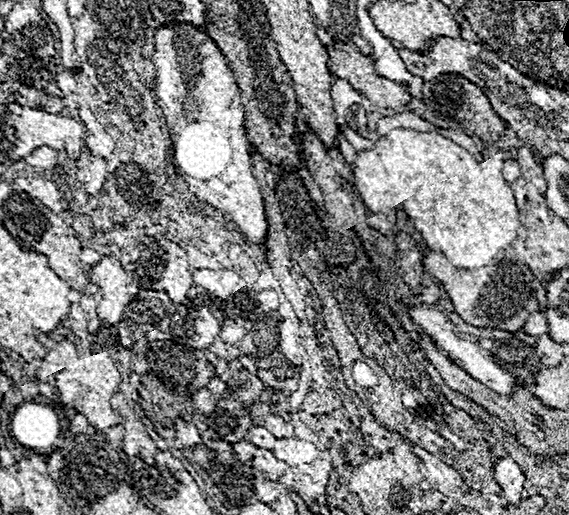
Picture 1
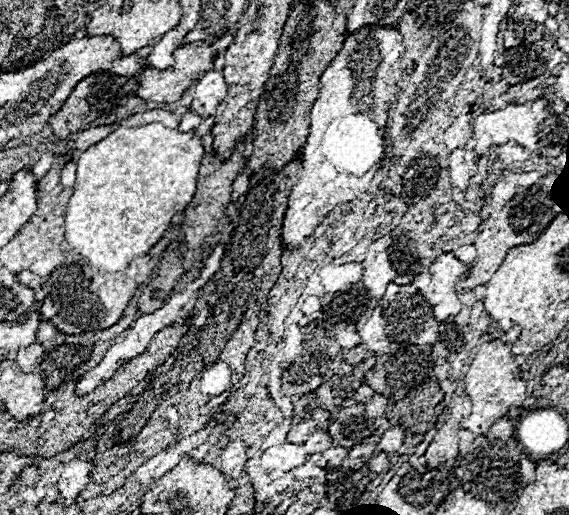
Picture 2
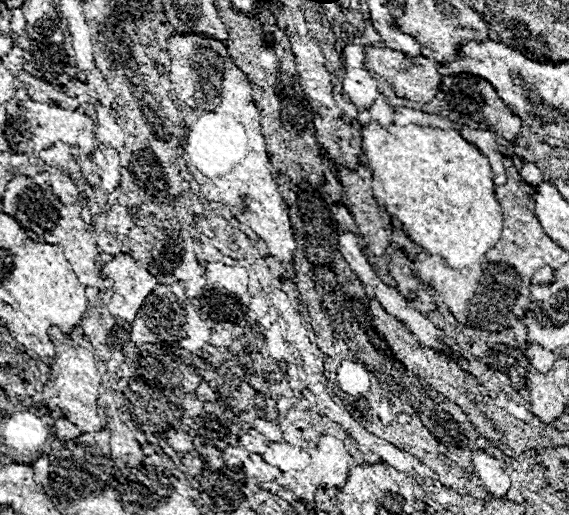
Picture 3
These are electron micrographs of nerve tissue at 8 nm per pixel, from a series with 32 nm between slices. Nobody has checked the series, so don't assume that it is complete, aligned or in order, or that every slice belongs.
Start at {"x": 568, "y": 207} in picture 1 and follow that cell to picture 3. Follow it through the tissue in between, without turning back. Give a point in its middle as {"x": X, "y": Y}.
{"x": 556, "y": 313}

